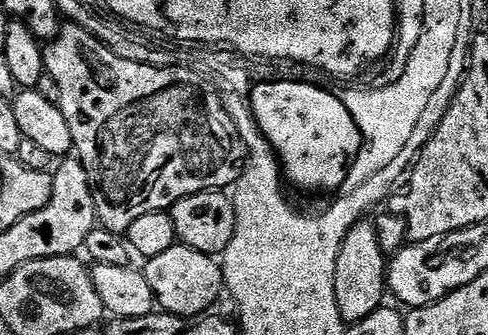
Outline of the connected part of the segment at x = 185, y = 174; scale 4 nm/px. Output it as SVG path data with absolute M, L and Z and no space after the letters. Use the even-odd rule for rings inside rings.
M65 22L61 25L61 33L44 45L45 70L55 82L59 82L59 102L63 118L67 118L67 127L71 129L73 139L73 152L76 159L80 160L83 170L87 170L89 185L95 198L95 210L100 227L119 232L128 233L131 222L143 218L143 214L152 212L169 212L175 202L187 198L191 194L225 190L236 185L241 176L243 161L247 156L245 141L241 139L239 130L227 114L225 103L221 101L220 94L206 77L200 76L189 68L157 68L154 64L141 64L138 60L123 58L112 48L108 48L102 40L98 40L80 24Z

